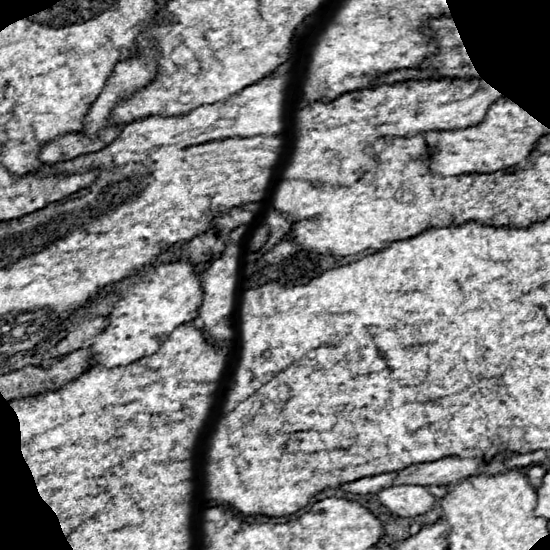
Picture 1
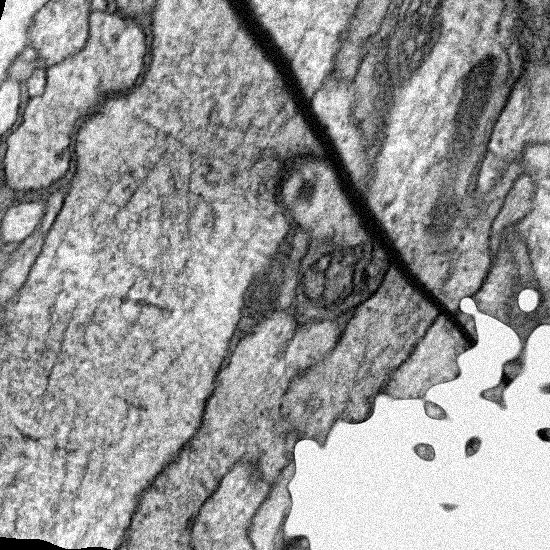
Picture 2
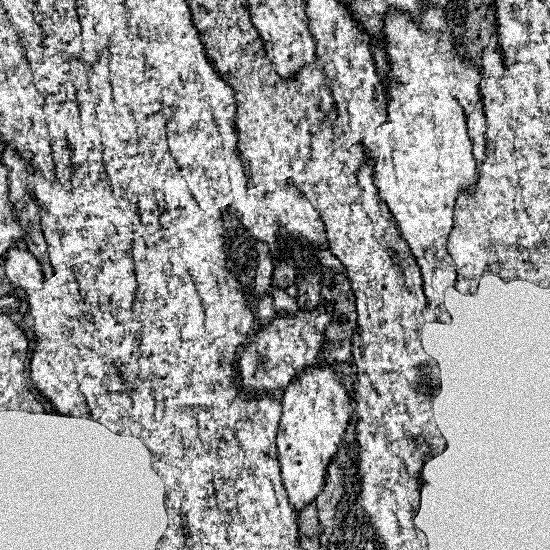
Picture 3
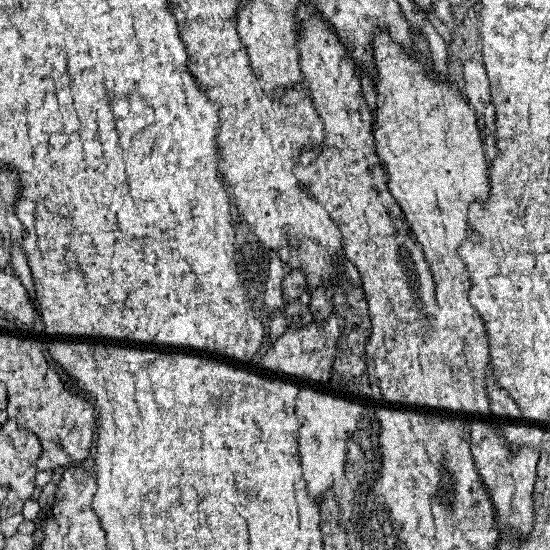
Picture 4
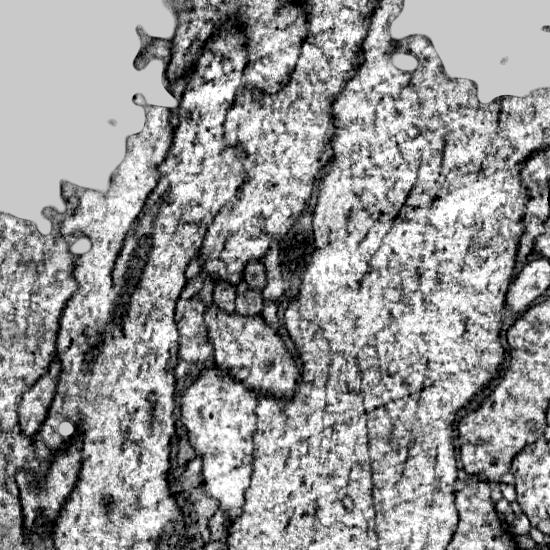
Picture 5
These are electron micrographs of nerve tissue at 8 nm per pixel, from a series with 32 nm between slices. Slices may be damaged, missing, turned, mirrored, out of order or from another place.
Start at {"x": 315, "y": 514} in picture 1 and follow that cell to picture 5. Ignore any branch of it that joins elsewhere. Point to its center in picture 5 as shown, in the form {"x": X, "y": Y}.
{"x": 514, "y": 416}

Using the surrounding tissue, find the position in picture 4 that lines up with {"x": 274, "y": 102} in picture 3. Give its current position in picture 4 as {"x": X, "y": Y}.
{"x": 259, "y": 117}

